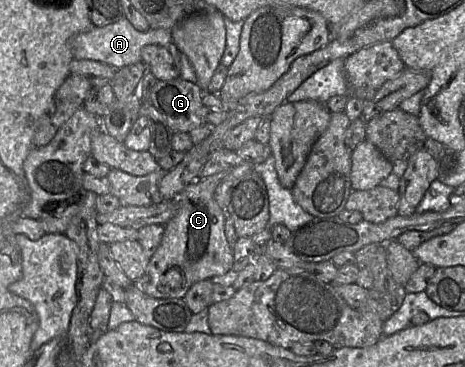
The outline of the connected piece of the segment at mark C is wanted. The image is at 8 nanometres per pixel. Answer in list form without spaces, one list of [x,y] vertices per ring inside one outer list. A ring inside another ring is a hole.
[[[224,171],[199,178],[178,195],[178,210],[165,224],[160,245],[149,259],[144,275],[133,282],[142,292],[157,299],[183,298],[193,284],[224,275],[231,269],[234,259],[233,250],[225,237],[226,211],[214,199],[216,188],[231,173]],[[172,267],[181,271],[182,284],[178,289],[170,289],[166,285],[166,274]]]

